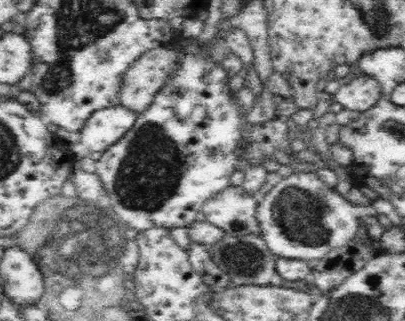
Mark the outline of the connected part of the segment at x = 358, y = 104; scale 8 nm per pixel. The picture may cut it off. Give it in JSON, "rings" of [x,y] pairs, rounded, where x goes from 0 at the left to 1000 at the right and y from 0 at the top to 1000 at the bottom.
{"rings":[[[886,227],[857,265],[842,268],[825,296],[825,321],[837,321],[852,340],[906,346],[926,333],[943,299],[936,249]]]}

